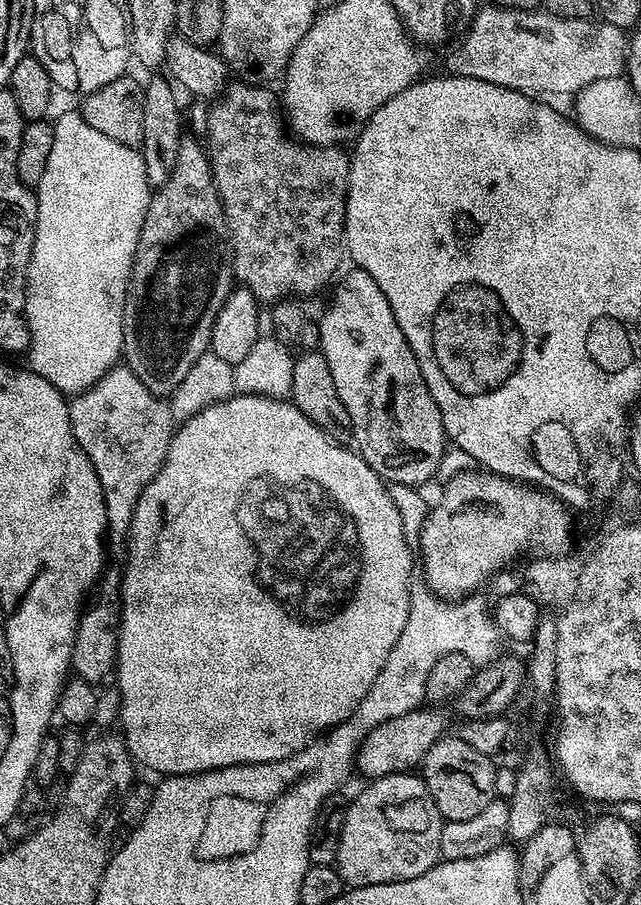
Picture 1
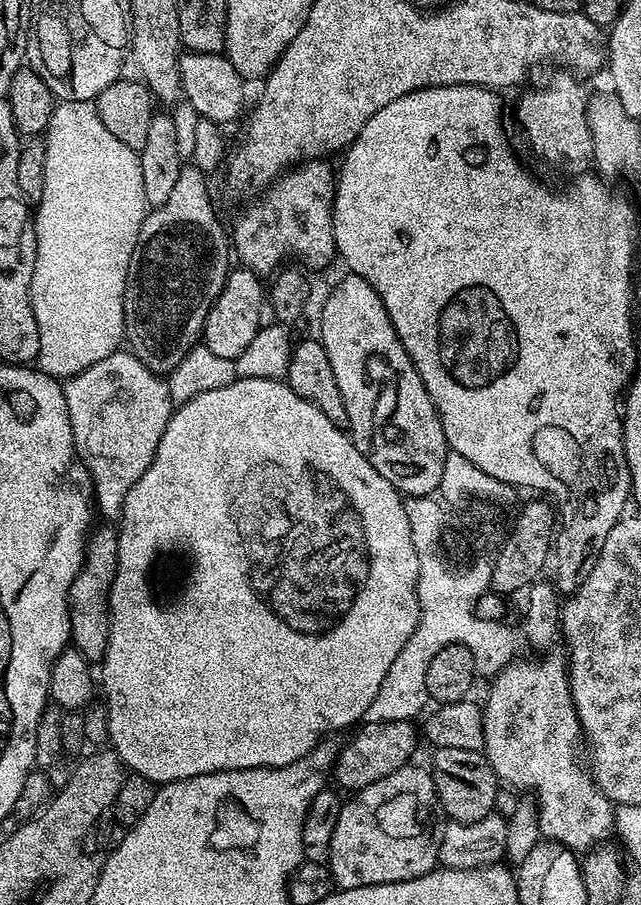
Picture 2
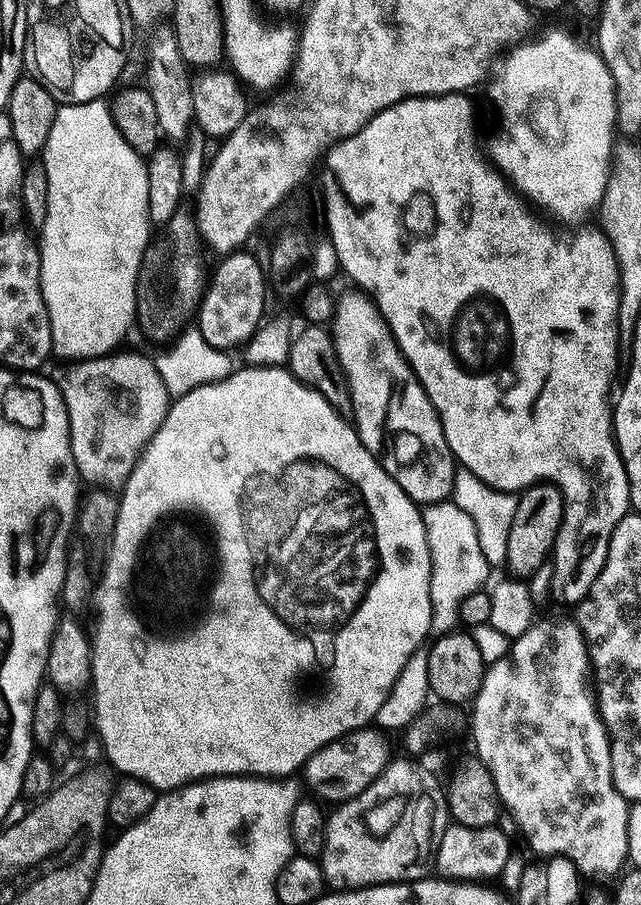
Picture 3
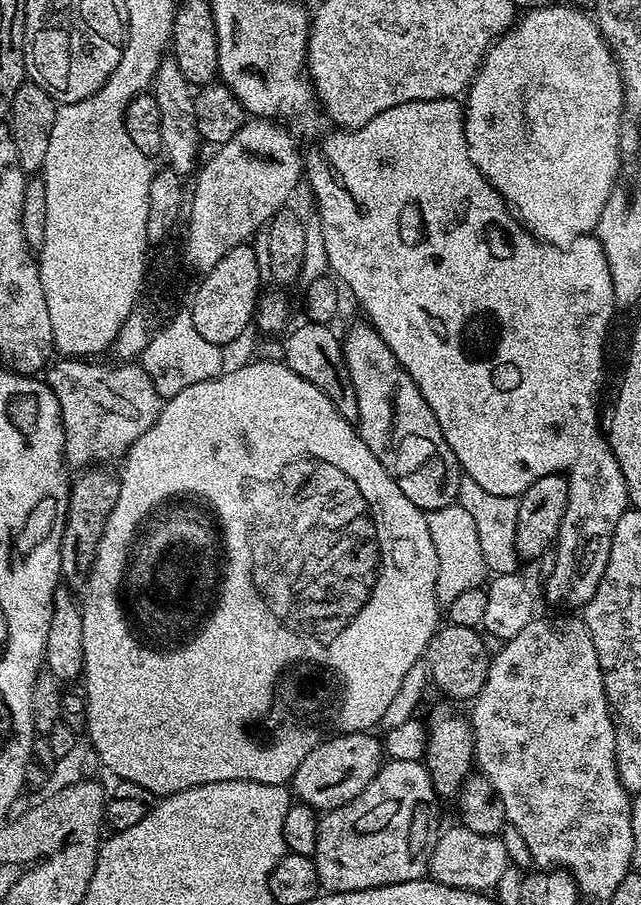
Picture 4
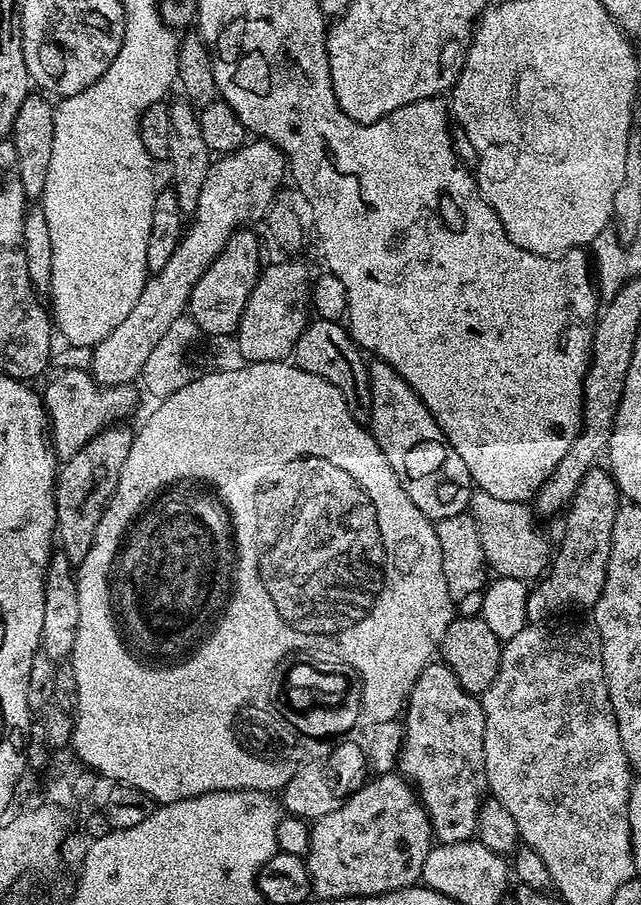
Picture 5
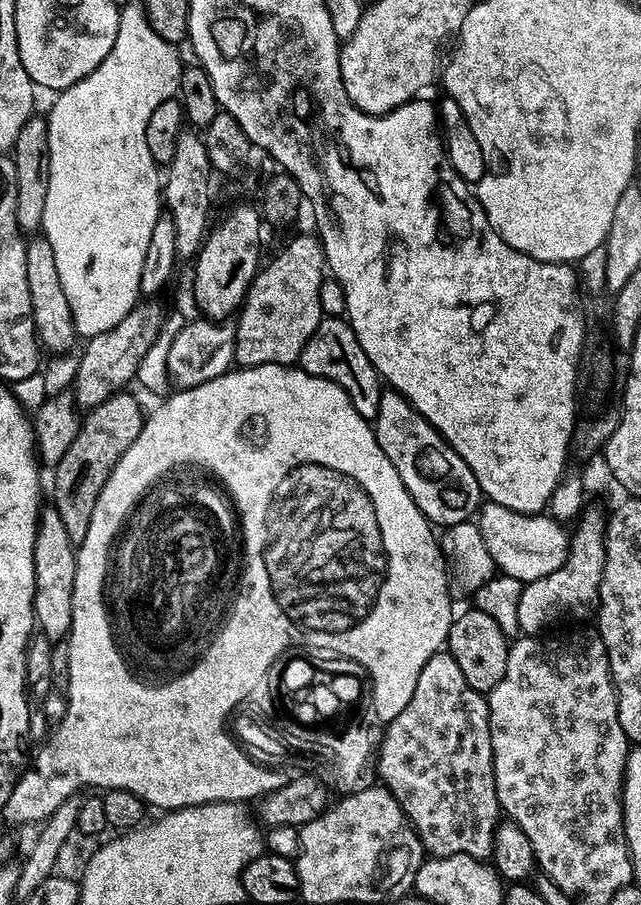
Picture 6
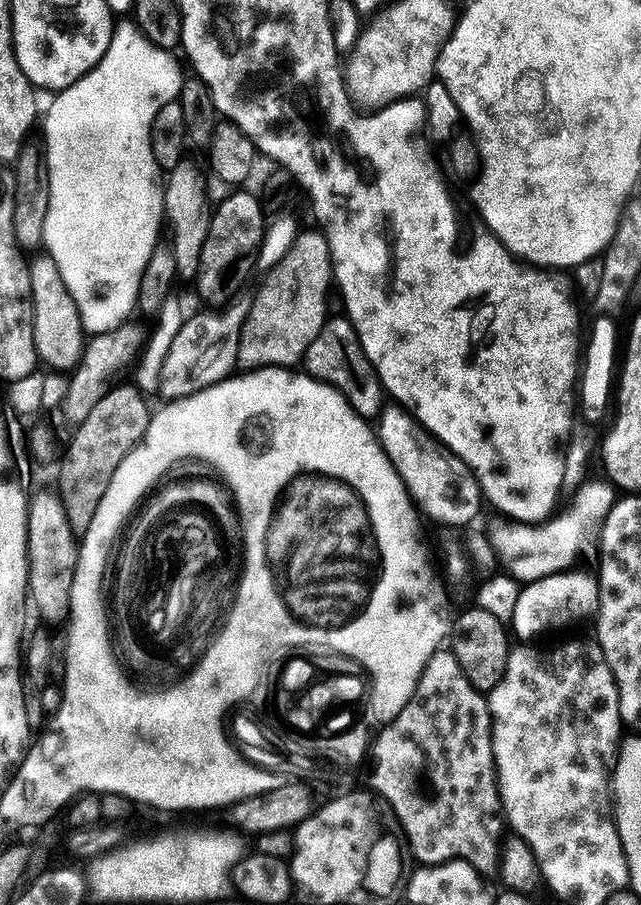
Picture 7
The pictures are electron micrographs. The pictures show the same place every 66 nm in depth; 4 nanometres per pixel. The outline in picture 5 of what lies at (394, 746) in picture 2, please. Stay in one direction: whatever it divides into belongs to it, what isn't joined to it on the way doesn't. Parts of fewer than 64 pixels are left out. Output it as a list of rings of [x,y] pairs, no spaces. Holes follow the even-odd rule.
[[[344,740],[332,753],[311,764],[303,764],[282,789],[282,808],[287,815],[309,822],[321,820],[330,810],[338,810],[369,779],[370,769],[365,749],[352,740]]]

